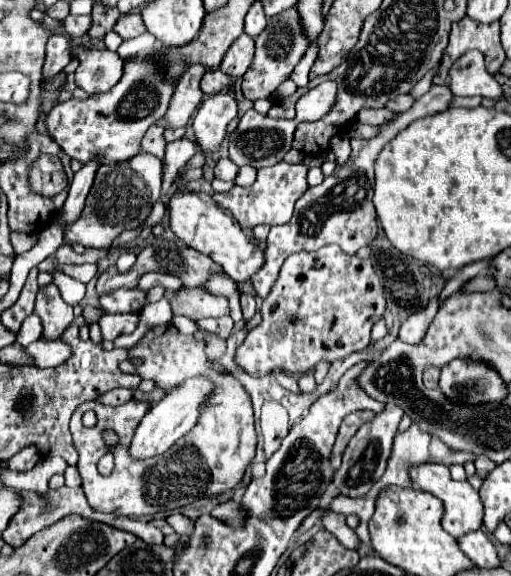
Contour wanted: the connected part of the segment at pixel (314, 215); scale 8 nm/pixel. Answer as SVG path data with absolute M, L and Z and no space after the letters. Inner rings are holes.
M432 85L432 89L420 97L420 101L416 101L406 113L400 113L396 117L396 121L392 121L392 125L382 125L380 127L380 137L374 139L352 139L352 155L348 159L346 165L340 165L338 171L334 171L332 177L326 177L324 183L310 187L298 201L294 207L294 215L290 219L290 223L280 225L280 227L272 227L268 233L268 247L266 247L266 263L264 267L250 279L256 295L260 295L262 299L270 293L270 285L276 281L276 275L282 267L282 263L286 261L288 255L298 253L298 251L316 251L324 245L340 245L340 249L348 255L354 255L360 247L370 245L378 233L378 217L376 217L376 209L372 203L372 195L374 195L374 161L380 153L380 149L392 139L396 137L398 131L406 129L412 121L422 119L426 115L436 115L440 111L446 111L450 107L450 99L454 95L450 93L450 89L446 85Z

